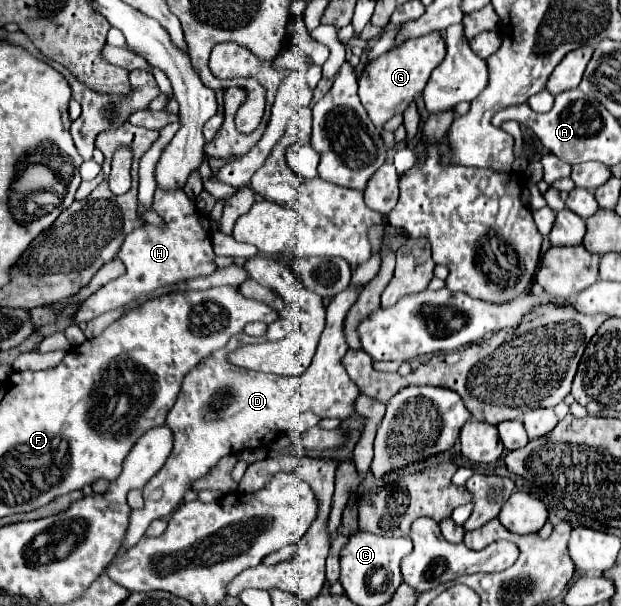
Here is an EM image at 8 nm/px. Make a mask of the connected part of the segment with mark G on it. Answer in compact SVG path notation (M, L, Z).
M435 32L425 34L423 38L411 38L411 42L403 42L399 50L385 52L367 64L363 76L359 78L359 98L377 128L381 128L395 114L403 114L405 108L423 92L431 72L441 64L443 54L445 42L441 32Z

